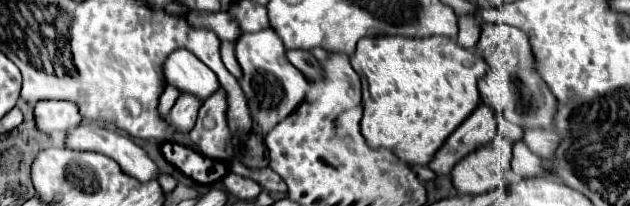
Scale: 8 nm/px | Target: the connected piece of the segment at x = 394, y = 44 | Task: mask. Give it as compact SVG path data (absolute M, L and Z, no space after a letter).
M447 36L361 38L355 54L351 56L351 66L363 82L361 134L371 148L389 148L407 164L431 162L435 150L439 150L439 146L443 146L449 134L479 106L481 96L477 82L487 72L487 62L479 54L459 46L453 38Z

